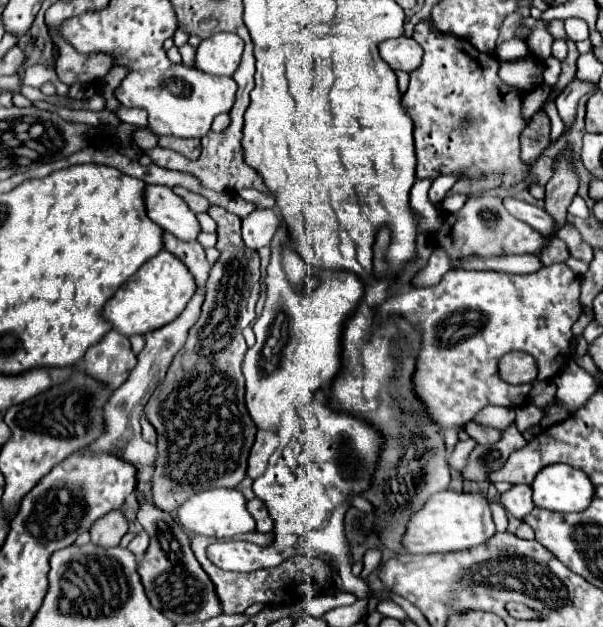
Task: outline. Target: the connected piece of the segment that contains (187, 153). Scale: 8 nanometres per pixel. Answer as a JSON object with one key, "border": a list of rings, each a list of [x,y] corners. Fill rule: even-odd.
{"border":[[[161,136],[159,138],[159,146],[175,150],[175,152],[183,154],[189,160],[197,160],[199,152],[201,152],[201,140],[199,138],[185,140],[185,138],[175,138],[175,136]]]}

